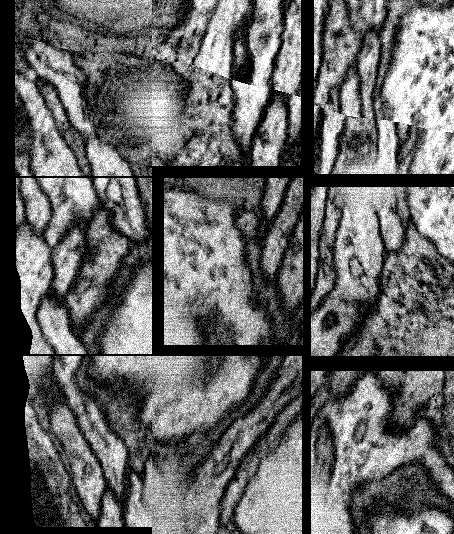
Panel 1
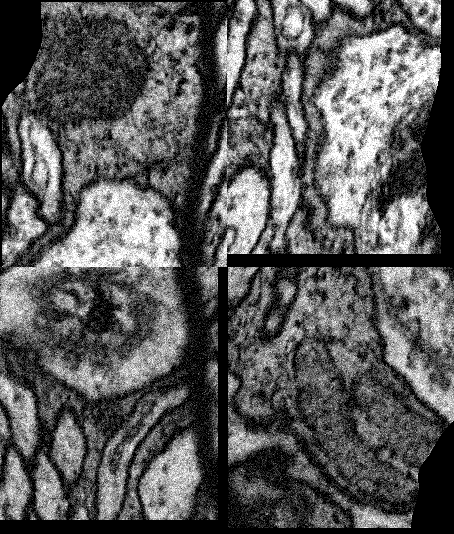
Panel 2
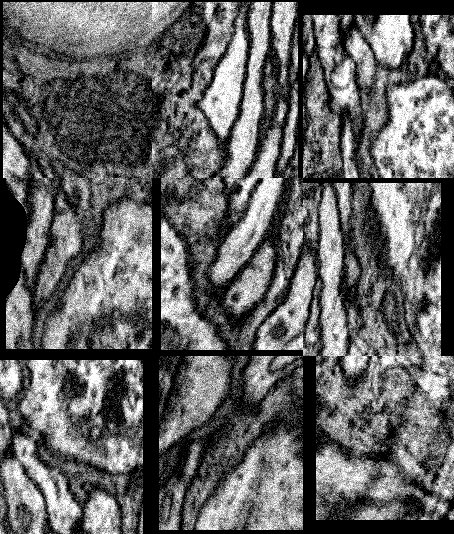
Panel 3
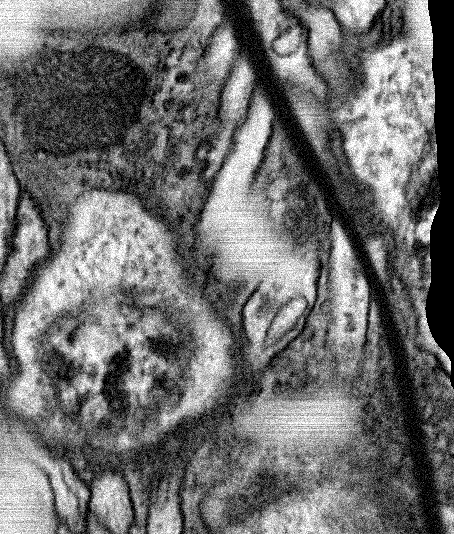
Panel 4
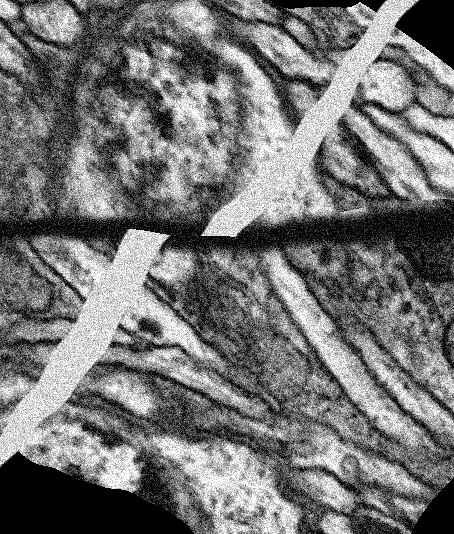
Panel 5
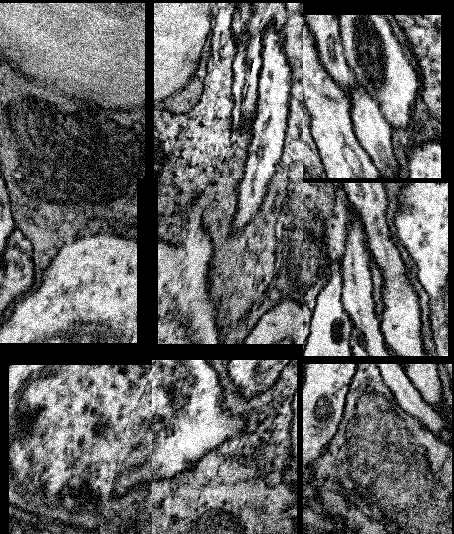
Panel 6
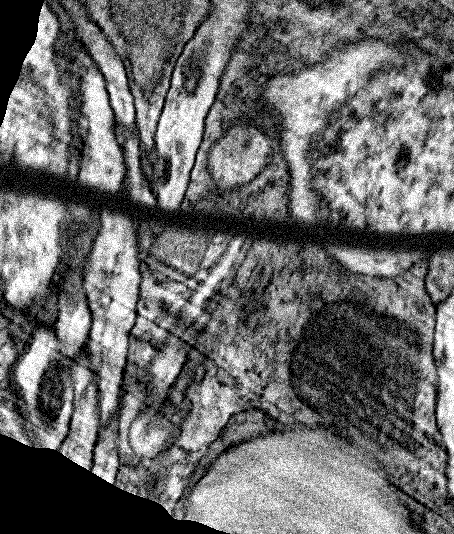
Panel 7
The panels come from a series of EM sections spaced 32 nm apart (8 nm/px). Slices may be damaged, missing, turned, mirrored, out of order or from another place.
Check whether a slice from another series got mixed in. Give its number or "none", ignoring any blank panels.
none

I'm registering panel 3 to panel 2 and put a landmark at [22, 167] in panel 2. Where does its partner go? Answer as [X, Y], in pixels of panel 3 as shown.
[60, 187]

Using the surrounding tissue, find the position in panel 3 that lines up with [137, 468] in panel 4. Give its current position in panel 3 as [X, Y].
[129, 494]

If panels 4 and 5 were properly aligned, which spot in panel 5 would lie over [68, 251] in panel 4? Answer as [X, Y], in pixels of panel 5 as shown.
[308, 186]

